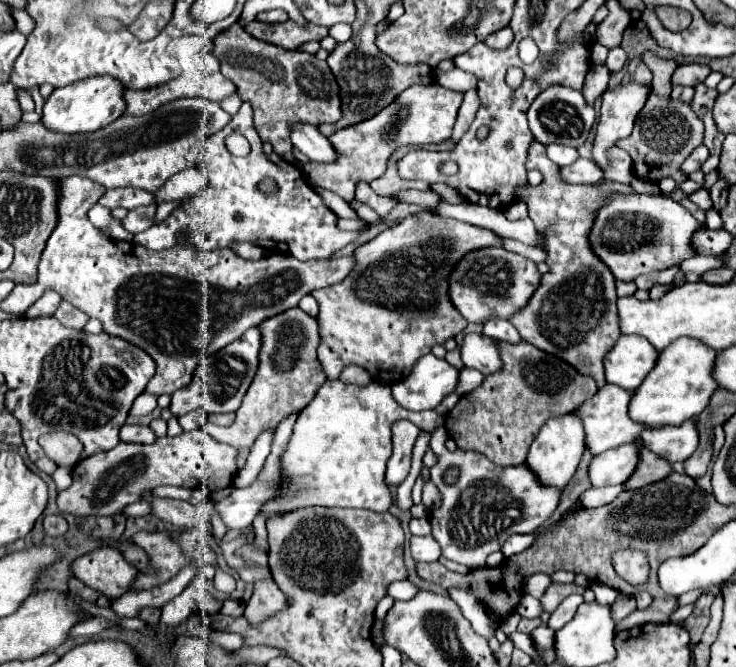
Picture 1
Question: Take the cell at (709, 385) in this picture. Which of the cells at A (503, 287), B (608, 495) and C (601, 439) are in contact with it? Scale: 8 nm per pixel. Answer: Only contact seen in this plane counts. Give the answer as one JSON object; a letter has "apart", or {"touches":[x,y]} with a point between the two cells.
{"A":"apart","B":"apart","C":{"touches":[630,415]}}

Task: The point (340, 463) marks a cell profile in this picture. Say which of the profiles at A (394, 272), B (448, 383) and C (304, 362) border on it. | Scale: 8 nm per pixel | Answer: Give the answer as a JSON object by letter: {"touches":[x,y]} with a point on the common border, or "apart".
{"A":{"touches":[381,382]},"B":{"touches":[404,407]},"C":{"touches":[313,398]}}

